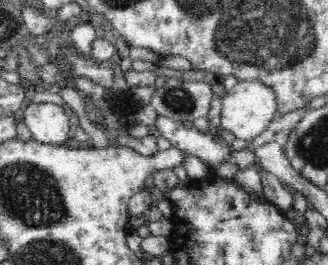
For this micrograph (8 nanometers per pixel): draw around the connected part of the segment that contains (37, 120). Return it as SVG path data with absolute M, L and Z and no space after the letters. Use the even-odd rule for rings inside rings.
M32 102L23 115L24 123L30 129L34 141L60 146L70 138L70 118L58 104Z

